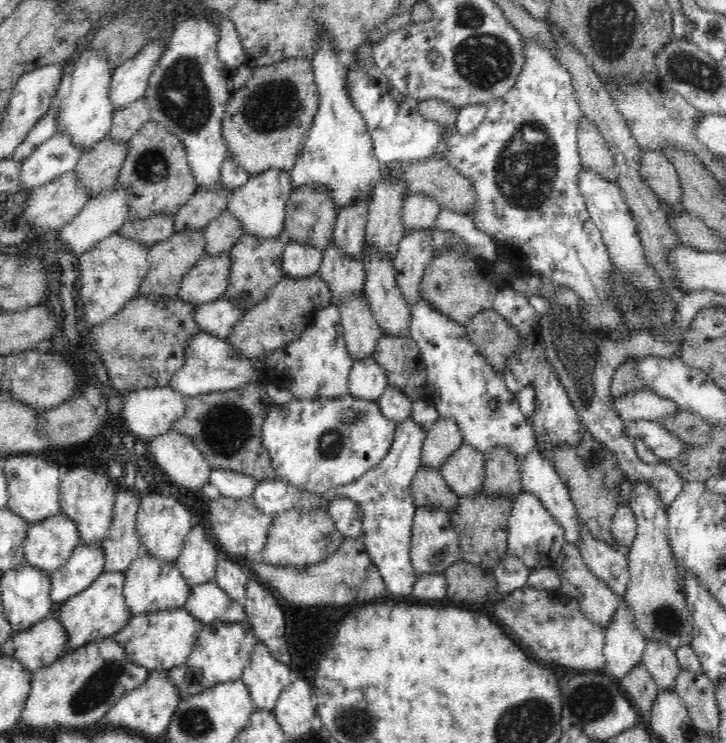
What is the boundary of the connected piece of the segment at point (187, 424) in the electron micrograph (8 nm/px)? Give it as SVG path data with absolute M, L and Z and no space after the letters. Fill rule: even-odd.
M254 381L240 388L234 388L234 390L208 392L187 398L186 413L172 424L172 430L189 436L214 469L230 469L246 476L252 476L257 481L276 480L278 475L272 468L270 455L264 446L261 433L266 416L273 406L274 403L268 396L264 384Z

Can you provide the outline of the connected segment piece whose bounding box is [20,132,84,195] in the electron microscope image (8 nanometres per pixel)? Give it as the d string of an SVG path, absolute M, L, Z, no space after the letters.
M62 132L39 145L22 164L20 171L21 192L29 195L62 174L74 172L84 151L77 148Z

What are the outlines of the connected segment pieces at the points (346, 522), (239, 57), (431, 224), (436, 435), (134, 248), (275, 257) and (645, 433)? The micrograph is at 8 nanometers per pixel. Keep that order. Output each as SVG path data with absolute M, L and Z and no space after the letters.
M331 497L328 513L336 521L336 528L344 537L362 536L362 508L346 497Z
M222 19L218 36L218 56L227 70L235 70L247 64L248 58L244 56L243 46L234 23L228 19Z
M412 192L403 203L402 223L404 230L433 229L436 227L436 218L441 212L440 204L434 198Z
M450 417L438 420L426 430L421 456L421 466L436 469L463 443L458 423Z
M113 232L80 255L78 268L81 285L78 287L77 302L84 310L86 327L91 328L114 316L138 295L150 269L148 253L148 245Z
M286 230L277 237L254 237L244 233L231 248L230 279L224 296L238 301L244 312L266 299L274 285L285 276L283 250L291 241Z
M625 422L624 432L632 442L640 439L642 443L646 443L654 451L657 460L674 460L674 458L678 458L678 454L684 451L686 446L680 437L670 433L659 422Z

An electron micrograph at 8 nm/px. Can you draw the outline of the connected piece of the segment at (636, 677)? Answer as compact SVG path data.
M638 663L637 665L622 680L619 680L618 684L623 694L626 694L634 705L639 716L644 718L642 724L644 722L649 724L650 711L657 699L656 695L659 688L644 663Z

